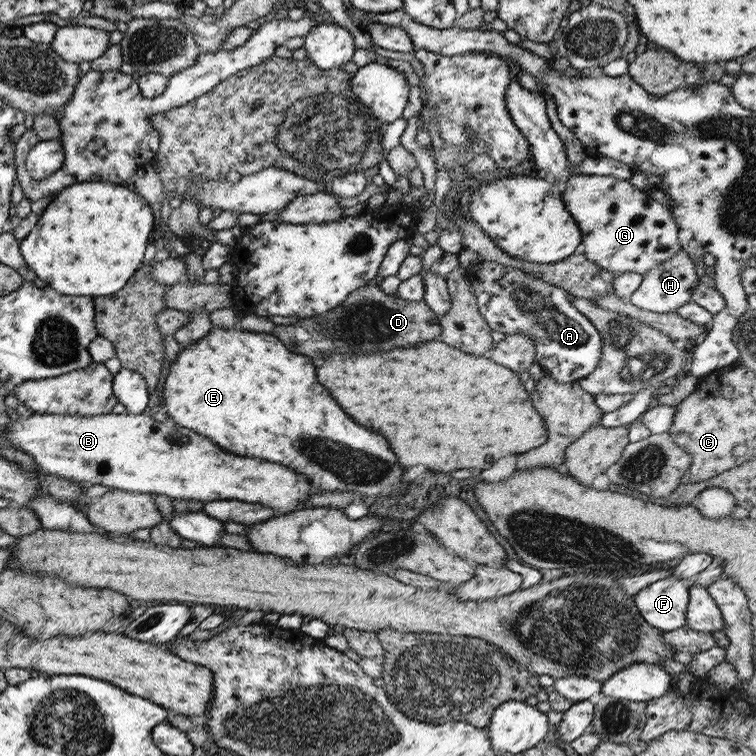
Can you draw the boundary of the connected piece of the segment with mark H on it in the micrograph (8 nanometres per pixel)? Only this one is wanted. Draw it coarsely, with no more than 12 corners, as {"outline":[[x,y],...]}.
{"outline":[[678,251],[645,274],[630,303],[673,313],[699,284]]}

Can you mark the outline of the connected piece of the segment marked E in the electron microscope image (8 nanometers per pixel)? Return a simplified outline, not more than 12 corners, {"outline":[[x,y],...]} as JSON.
{"outline":[[212,325],[180,349],[167,418],[317,490],[403,494],[385,440],[309,357]]}

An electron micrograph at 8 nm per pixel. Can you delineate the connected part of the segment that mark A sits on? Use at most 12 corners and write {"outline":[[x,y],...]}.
{"outline":[[491,260],[467,272],[486,325],[529,335],[555,382],[597,366],[572,296]]}

